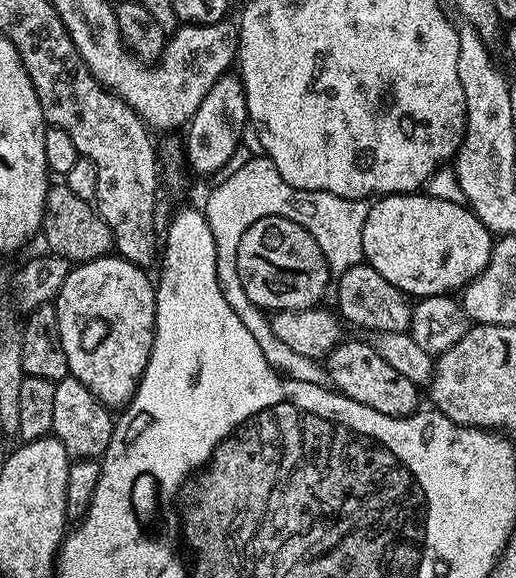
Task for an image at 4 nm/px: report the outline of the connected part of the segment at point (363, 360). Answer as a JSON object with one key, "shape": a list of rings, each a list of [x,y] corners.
{"shape":[[[348,340],[337,344],[333,352],[326,357],[326,369],[331,387],[335,391],[350,397],[354,402],[362,402],[362,406],[370,406],[370,410],[378,410],[378,414],[391,416],[411,416],[417,411],[416,392],[418,385],[410,382],[410,378],[398,374],[386,358],[374,351],[371,343],[360,340]]]}

